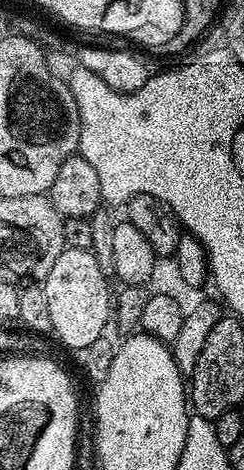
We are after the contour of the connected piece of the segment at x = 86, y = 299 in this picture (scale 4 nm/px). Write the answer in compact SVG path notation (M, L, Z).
M66 247L55 259L55 267L46 275L43 288L47 291L47 308L51 310L52 336L58 337L70 351L87 347L106 332L111 325L110 278L105 277L96 256L87 249Z

